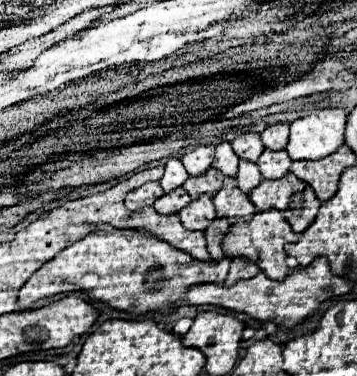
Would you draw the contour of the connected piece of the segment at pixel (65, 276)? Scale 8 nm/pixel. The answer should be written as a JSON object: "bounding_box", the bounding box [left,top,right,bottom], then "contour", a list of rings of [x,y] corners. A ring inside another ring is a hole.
{"bounding_box":[18,225,230,315],"contour":[[[100,225],[88,237],[60,251],[52,261],[48,261],[24,283],[18,297],[18,309],[24,311],[34,301],[54,297],[60,293],[92,291],[94,299],[134,315],[150,311],[174,313],[184,301],[184,293],[188,291],[188,287],[202,283],[224,283],[228,267],[230,267],[228,257],[224,257],[218,263],[216,261],[204,263],[192,259],[188,253],[182,253],[156,237],[138,231],[134,233],[128,229],[116,229],[112,225]],[[90,273],[98,277],[96,287],[92,279],[84,279]]]}

